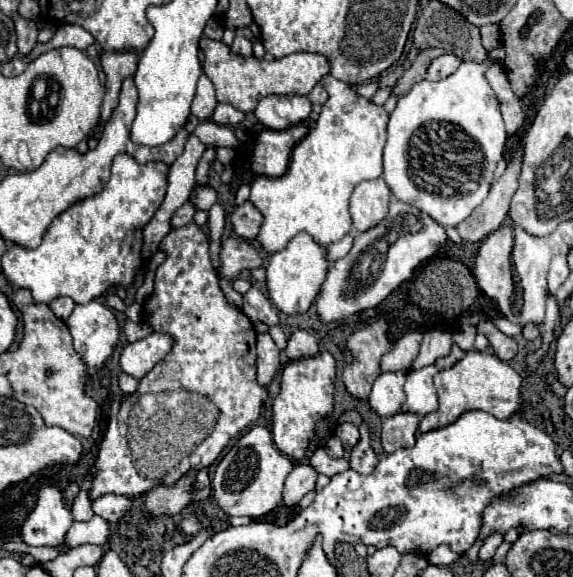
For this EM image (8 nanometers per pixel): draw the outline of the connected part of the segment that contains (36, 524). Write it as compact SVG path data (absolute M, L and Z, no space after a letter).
M44 485L38 493L36 509L28 515L22 527L22 541L30 547L60 547L68 551L66 533L72 525L72 513L64 507L60 489L54 485Z

